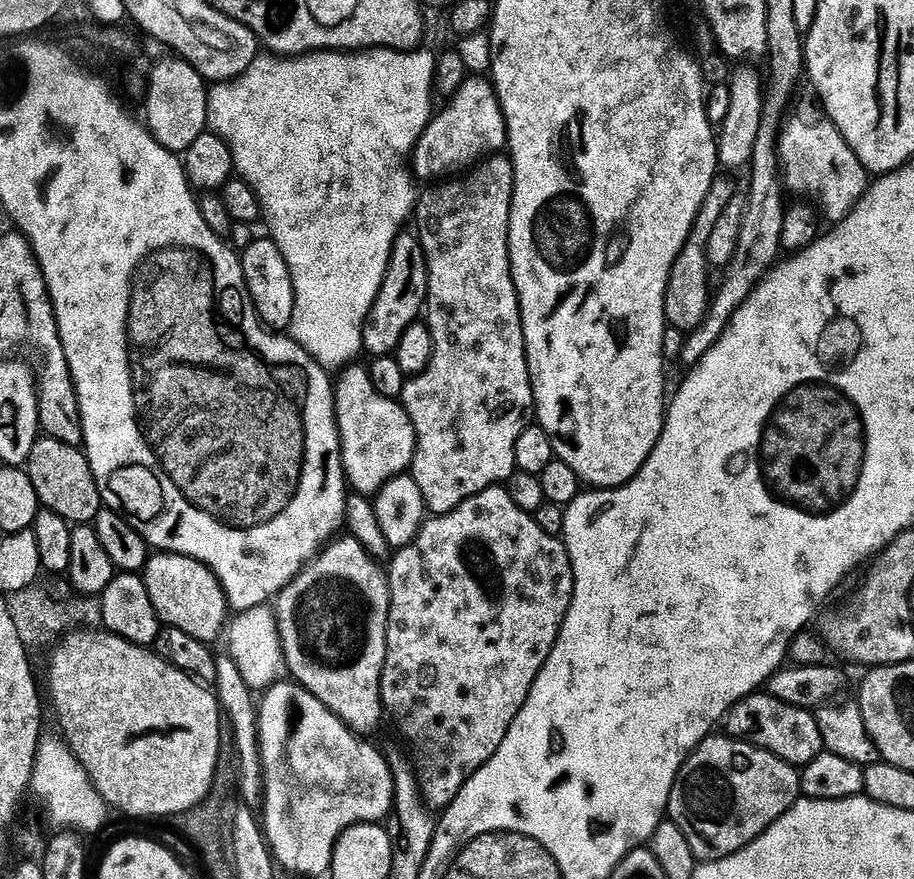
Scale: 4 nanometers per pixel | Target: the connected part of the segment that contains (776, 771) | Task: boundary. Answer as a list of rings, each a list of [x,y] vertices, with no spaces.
[[[713,734],[689,751],[668,799],[667,819],[673,820],[686,834],[690,850],[694,850],[697,861],[721,860],[742,850],[751,840],[759,838],[778,818],[782,818],[801,799],[800,772],[782,758],[766,750],[735,740],[727,734]]]

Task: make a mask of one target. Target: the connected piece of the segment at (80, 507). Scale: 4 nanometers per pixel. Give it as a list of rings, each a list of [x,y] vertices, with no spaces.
[[[41,435],[34,442],[34,450],[30,450],[26,471],[30,482],[34,482],[34,490],[38,490],[41,505],[69,524],[91,525],[96,515],[102,511],[100,491],[92,467],[87,455],[77,445],[58,442],[58,438],[53,436]]]

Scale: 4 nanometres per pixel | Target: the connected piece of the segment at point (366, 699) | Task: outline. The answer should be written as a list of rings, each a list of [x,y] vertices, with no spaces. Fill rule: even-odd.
[[[333,539],[327,547],[317,551],[301,568],[300,573],[275,597],[274,613],[284,663],[287,671],[292,671],[291,679],[314,694],[314,698],[318,698],[318,702],[330,709],[347,728],[357,734],[368,734],[364,732],[374,731],[380,719],[386,716],[384,703],[380,701],[380,683],[386,662],[386,630],[392,599],[385,569],[376,565],[377,557],[359,541],[345,539]]]

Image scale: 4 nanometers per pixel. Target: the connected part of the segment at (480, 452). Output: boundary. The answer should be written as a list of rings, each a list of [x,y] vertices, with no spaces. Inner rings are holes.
[[[493,154],[479,161],[471,170],[429,187],[432,188],[429,192],[421,191],[414,205],[414,224],[416,220],[417,228],[415,231],[419,235],[420,245],[428,263],[426,323],[432,335],[432,357],[422,372],[415,373],[405,383],[402,403],[416,431],[416,453],[412,459],[410,475],[422,490],[422,498],[425,500],[427,511],[437,516],[445,516],[447,512],[454,511],[471,496],[477,496],[479,492],[487,488],[503,485],[512,477],[513,472],[517,471],[514,446],[518,442],[518,434],[522,434],[522,430],[526,427],[526,421],[529,419],[527,416],[530,416],[534,408],[532,379],[528,373],[528,355],[524,345],[524,327],[520,317],[520,299],[516,293],[516,283],[512,277],[512,263],[508,257],[508,231],[510,230],[512,195],[515,185],[516,179],[511,159],[504,154]]]

